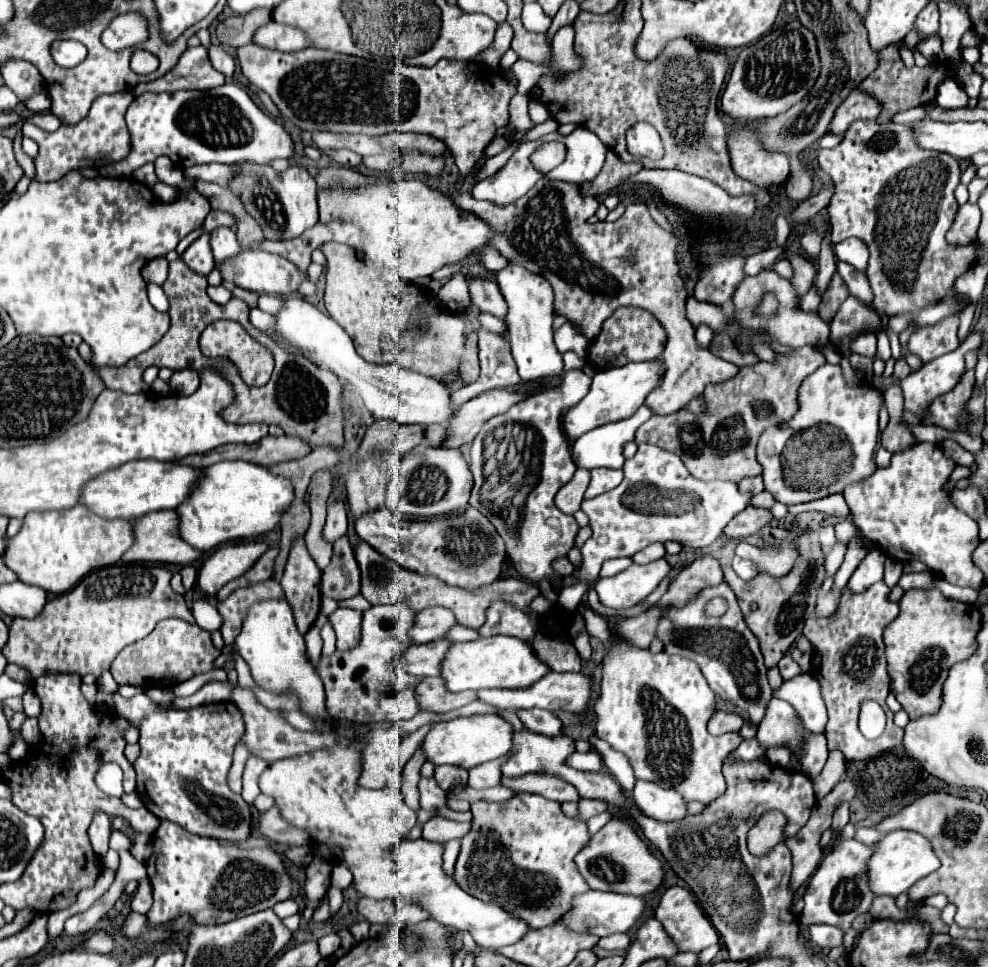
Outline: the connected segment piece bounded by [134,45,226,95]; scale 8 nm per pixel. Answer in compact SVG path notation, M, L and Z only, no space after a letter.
M198 45L192 49L186 49L184 55L180 57L178 65L166 73L164 77L152 81L152 83L142 83L134 87L134 93L144 93L144 91L180 91L180 89L212 89L218 85L224 85L224 77L210 65L208 51Z

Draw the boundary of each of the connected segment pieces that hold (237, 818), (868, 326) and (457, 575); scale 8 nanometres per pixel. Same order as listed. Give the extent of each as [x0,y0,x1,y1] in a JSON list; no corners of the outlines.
[[114,693,250,839],[830,297,882,345],[354,507,506,591]]

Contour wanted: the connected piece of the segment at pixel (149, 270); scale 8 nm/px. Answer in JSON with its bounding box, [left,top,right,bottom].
[142,257,168,285]

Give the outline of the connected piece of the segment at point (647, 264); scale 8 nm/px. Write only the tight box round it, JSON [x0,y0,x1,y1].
[448,177,738,415]

